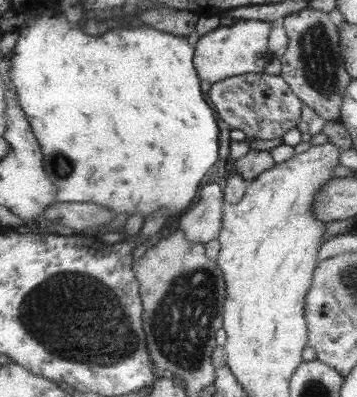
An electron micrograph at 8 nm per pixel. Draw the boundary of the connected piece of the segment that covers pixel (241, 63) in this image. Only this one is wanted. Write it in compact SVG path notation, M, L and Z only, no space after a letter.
M256 19L238 20L227 27L219 27L197 37L194 47L194 70L200 80L209 84L221 79L243 75L244 73L262 72L262 68L272 59L271 53L266 49L267 37L272 27L268 21Z

